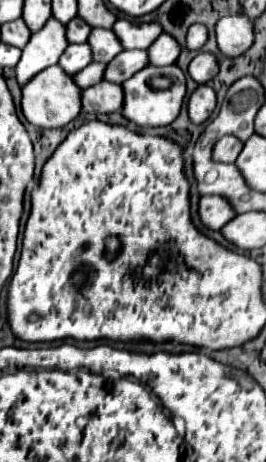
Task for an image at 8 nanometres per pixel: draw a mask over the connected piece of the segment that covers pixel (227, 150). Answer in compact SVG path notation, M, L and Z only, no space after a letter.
M224 136L220 138L216 144L214 144L214 150L212 150L212 158L214 162L222 162L222 164L232 164L238 154L242 150L242 142L236 140L234 136Z

